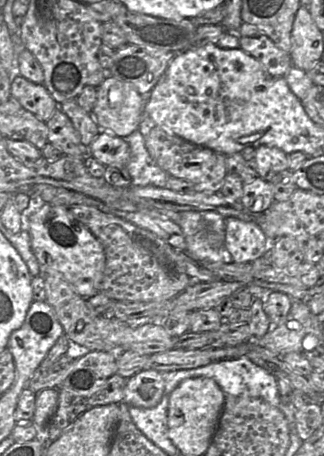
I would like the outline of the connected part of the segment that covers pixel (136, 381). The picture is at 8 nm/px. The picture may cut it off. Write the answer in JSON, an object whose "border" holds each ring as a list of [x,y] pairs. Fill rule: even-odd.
{"border":[[[144,369],[127,379],[123,402],[128,406],[153,408],[161,401],[164,389],[162,373]]]}

